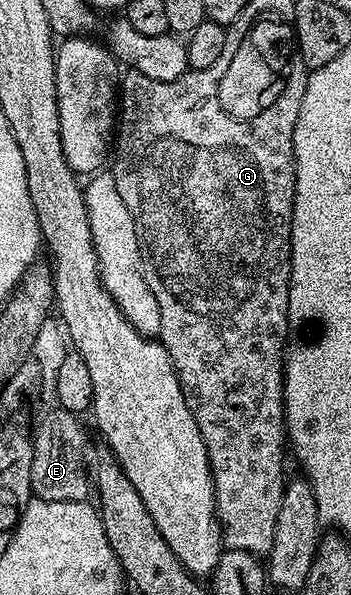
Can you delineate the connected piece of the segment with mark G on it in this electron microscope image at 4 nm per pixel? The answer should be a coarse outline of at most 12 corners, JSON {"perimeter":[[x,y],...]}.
{"perimeter":[[296,52],[120,75],[115,188],[224,545],[285,491]]}

